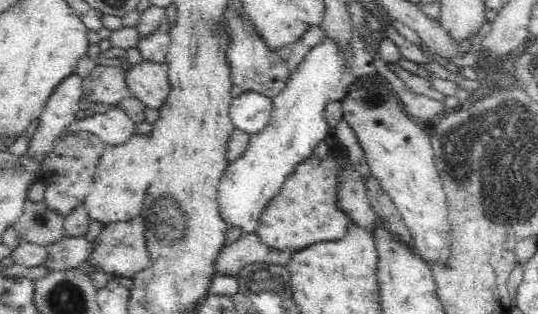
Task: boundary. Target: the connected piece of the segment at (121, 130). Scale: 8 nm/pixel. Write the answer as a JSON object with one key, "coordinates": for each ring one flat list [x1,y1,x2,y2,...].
{"coordinates":[[112,105,105,113,77,119,67,126,58,140,70,132,86,131,98,136,105,145,118,146,135,134,135,130,136,123,120,107]]}

